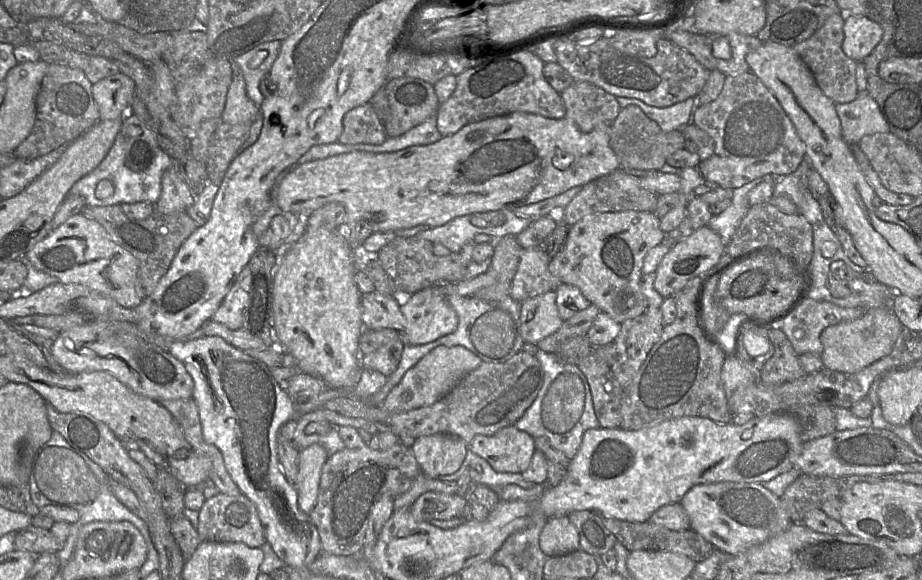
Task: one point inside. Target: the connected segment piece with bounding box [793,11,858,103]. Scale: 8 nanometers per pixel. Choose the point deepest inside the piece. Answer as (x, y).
(834, 72)

